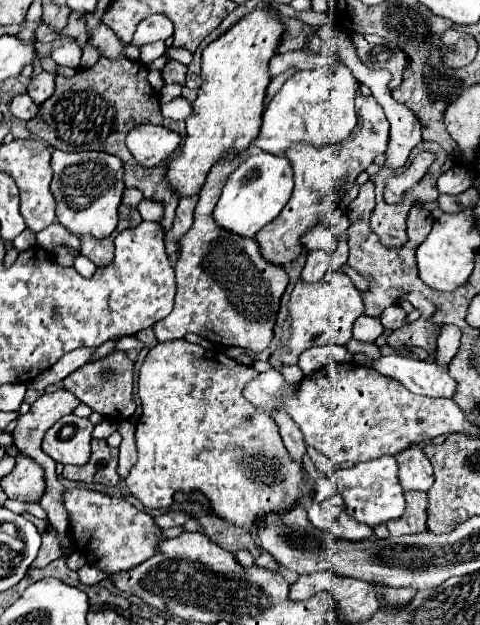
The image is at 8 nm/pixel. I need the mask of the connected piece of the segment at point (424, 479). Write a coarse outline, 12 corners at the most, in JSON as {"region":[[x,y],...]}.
{"region":[[420,445],[396,455],[404,491],[428,491],[432,463]]}

